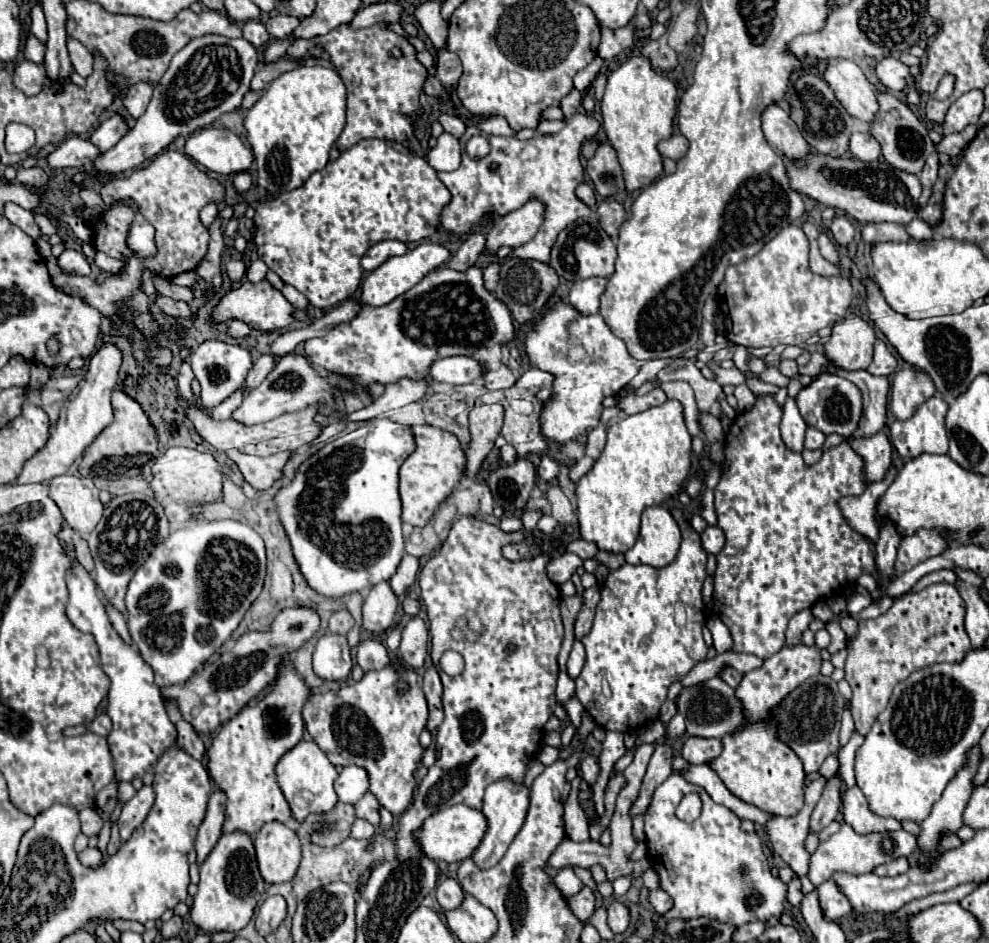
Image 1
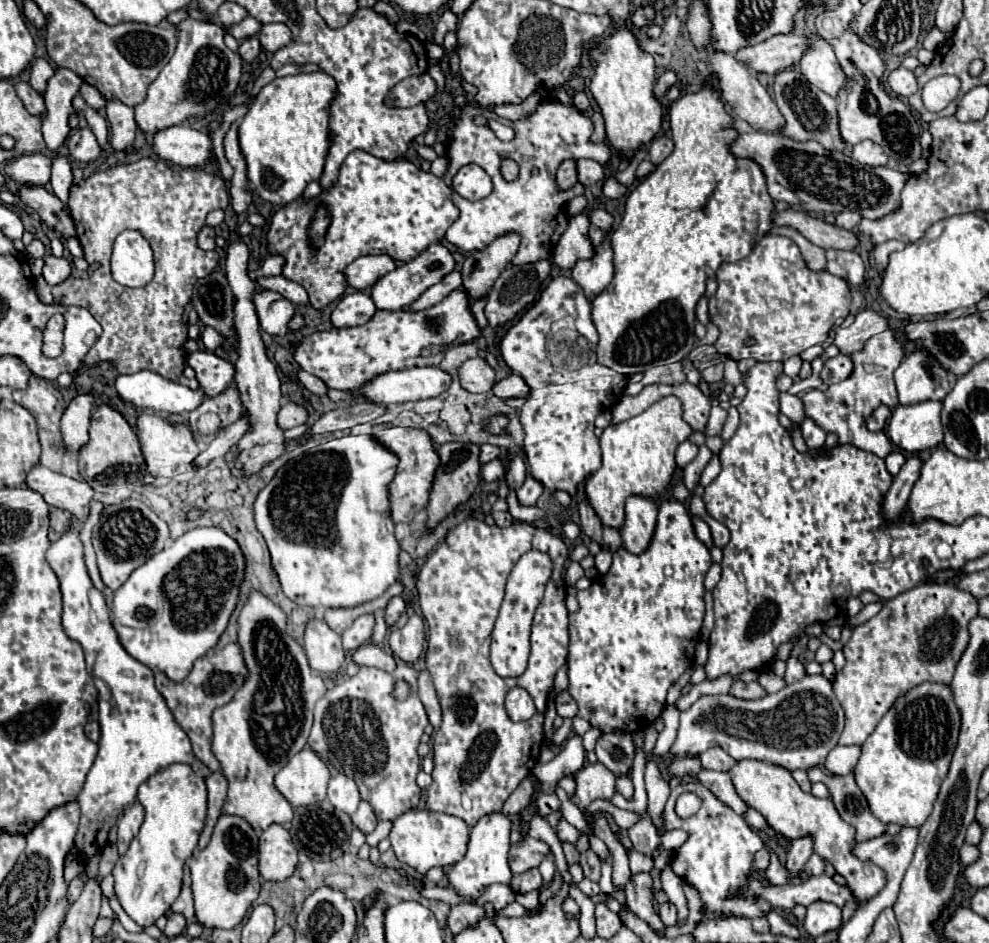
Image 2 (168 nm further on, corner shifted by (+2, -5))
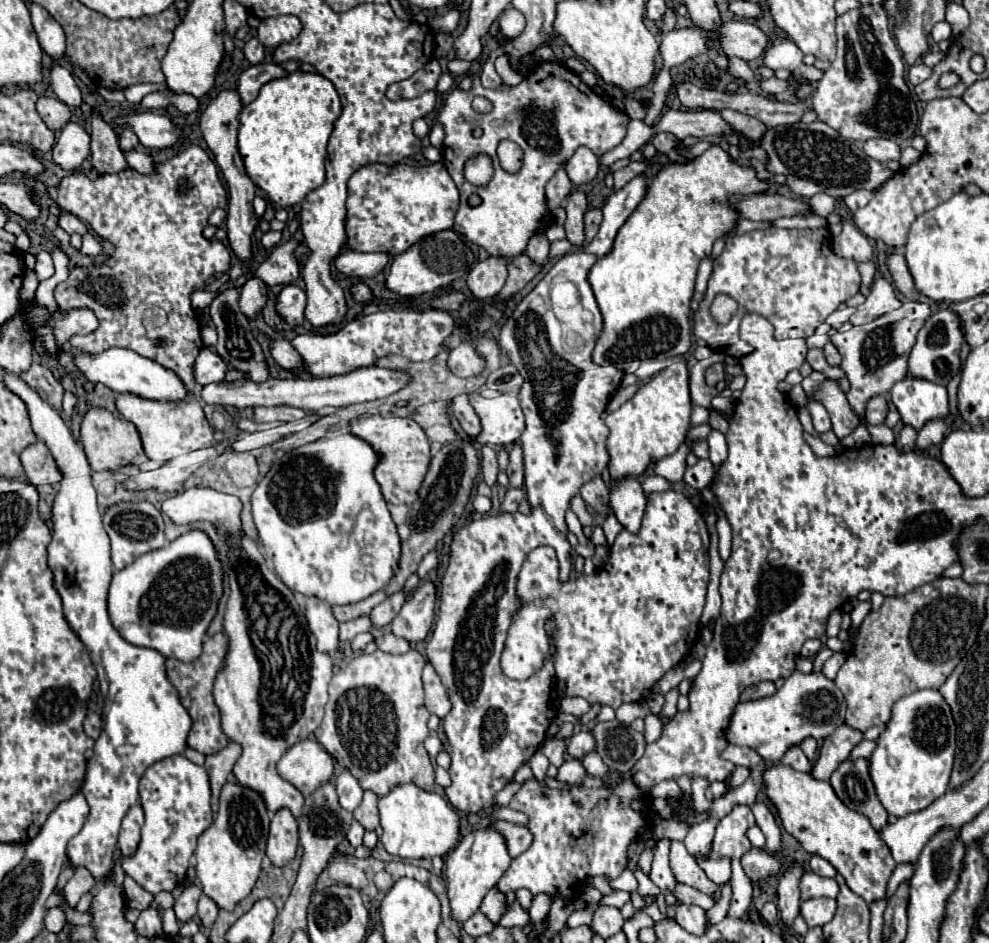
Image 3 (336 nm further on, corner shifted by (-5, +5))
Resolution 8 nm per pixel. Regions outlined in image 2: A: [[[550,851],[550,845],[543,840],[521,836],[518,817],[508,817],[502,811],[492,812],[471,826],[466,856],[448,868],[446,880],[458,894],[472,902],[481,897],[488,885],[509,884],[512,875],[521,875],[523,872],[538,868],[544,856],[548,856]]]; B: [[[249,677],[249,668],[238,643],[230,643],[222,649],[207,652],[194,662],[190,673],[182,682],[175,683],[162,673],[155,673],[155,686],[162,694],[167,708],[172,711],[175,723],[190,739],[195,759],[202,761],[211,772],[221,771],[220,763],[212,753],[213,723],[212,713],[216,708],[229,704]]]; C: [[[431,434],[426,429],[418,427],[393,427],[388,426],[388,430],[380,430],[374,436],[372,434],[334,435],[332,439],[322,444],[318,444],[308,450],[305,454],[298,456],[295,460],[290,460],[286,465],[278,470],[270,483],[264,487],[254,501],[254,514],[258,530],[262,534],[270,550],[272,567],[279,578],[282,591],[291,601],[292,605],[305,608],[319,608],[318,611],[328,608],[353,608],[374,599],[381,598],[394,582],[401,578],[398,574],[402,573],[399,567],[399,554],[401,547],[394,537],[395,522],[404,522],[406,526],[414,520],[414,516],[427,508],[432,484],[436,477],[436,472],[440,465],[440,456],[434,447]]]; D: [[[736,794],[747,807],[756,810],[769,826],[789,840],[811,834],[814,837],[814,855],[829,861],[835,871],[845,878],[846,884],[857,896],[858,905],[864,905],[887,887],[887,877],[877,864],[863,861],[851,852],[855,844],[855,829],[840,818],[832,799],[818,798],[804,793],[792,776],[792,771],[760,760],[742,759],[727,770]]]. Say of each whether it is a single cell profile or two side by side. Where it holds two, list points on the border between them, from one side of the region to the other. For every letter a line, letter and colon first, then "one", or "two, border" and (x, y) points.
A: two, border (512, 818), (507, 864), (513, 874)
B: one
C: two, border (374, 435), (398, 458), (395, 474), (388, 489), (389, 510), (391, 519), (394, 522)
D: one

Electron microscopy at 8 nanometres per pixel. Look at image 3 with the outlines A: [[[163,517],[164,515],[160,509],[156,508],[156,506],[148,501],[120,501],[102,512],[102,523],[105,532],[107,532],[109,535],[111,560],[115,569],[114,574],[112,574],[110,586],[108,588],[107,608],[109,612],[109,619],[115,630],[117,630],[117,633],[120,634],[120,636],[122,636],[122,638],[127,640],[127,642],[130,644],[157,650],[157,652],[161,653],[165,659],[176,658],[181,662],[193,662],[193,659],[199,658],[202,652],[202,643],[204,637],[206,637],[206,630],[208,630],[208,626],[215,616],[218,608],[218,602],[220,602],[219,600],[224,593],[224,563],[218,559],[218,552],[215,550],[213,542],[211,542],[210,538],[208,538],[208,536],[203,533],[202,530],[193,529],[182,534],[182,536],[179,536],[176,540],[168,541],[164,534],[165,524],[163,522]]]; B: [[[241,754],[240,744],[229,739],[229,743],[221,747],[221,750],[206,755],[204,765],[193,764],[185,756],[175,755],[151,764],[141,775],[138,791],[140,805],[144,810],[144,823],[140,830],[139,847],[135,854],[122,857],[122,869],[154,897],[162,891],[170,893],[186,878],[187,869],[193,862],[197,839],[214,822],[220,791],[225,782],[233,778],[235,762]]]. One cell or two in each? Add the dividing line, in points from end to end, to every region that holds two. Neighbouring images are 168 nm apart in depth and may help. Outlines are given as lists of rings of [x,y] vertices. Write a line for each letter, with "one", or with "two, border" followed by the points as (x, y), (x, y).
A: two, border (168, 542), (157, 549), (143, 553), (127, 565), (115, 570)
B: two, border (204, 765), (209, 780), (209, 805), (214, 814)

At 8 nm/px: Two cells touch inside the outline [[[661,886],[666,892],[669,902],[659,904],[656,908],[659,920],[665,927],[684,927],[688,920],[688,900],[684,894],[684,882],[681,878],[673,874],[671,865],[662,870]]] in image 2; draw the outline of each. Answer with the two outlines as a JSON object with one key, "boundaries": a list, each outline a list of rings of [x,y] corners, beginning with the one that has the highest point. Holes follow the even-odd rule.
{"boundaries":[[[[671,865],[666,866],[662,870],[661,886],[666,892],[669,901],[677,908],[677,923],[675,927],[684,927],[688,920],[688,900],[684,894],[684,882],[681,878],[673,874]]],[[[664,902],[656,908],[659,920],[664,923],[665,927],[675,926],[677,923],[677,908],[672,902]]]]}

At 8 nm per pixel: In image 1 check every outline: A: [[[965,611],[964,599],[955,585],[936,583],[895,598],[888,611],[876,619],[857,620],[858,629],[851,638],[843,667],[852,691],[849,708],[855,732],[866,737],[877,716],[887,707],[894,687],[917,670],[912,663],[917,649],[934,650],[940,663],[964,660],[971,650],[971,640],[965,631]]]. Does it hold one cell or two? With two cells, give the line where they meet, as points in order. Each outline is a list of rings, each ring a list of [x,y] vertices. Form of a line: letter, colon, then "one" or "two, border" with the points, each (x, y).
A: one

